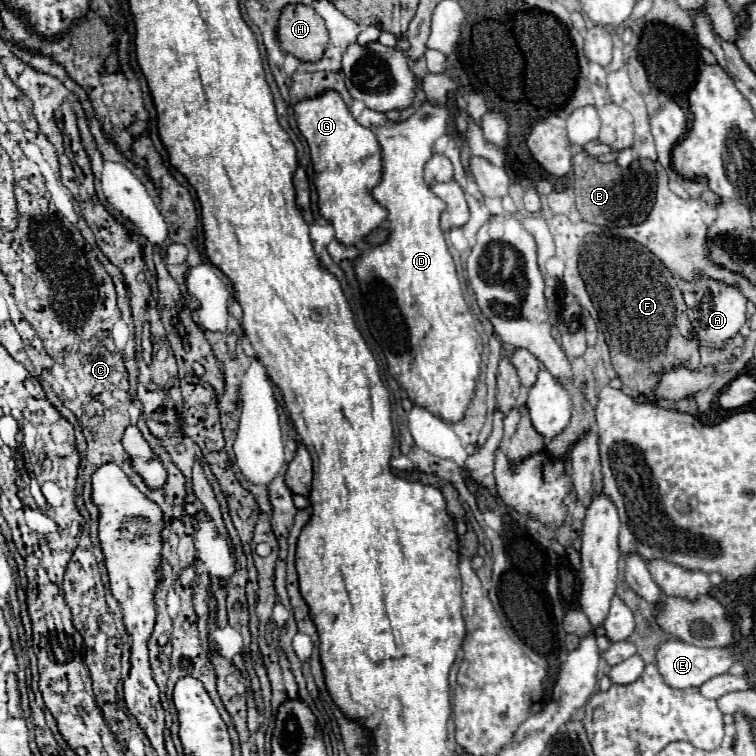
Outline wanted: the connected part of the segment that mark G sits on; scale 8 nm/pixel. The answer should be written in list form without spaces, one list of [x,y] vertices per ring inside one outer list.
[[[325,90],[315,98],[297,102],[295,120],[309,144],[321,216],[333,224],[339,242],[355,244],[363,240],[387,218],[387,210],[371,196],[371,188],[381,180],[381,148],[377,136],[351,116],[341,94],[335,90]]]

